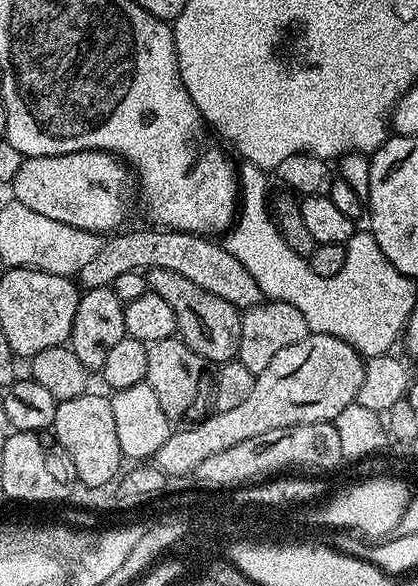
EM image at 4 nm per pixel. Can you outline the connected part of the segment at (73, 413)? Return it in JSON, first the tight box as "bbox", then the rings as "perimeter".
{"bbox":[51,394,123,488],"perimeter":[[[93,394],[60,400],[55,409],[51,431],[57,434],[54,435],[55,441],[65,450],[67,457],[71,457],[78,484],[108,488],[122,474],[123,456],[119,449],[119,437],[115,433],[115,417],[111,413],[109,399]]]}

